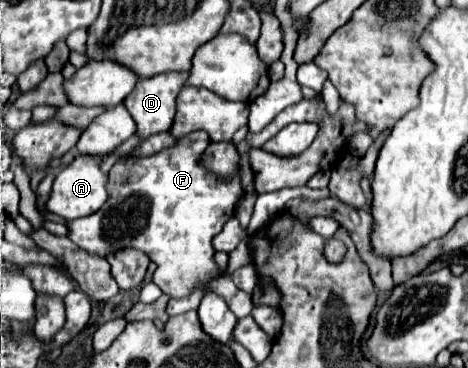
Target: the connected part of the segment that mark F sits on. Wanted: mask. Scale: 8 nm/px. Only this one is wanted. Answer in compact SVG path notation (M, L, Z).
M202 130L182 136L178 142L170 132L140 140L128 154L128 160L112 166L106 186L108 200L100 212L68 222L68 238L98 256L108 256L120 248L140 248L158 264L154 282L164 294L184 298L192 294L196 286L208 294L208 284L220 278L212 238L234 216L234 208L244 192L240 172L232 172L228 180L220 180L220 176L208 172L200 162L208 144L210 138Z

